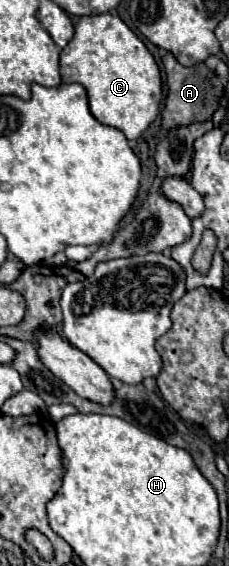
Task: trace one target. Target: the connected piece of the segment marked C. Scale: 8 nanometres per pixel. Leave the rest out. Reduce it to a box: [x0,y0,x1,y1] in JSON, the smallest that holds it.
[59,16,163,140]

